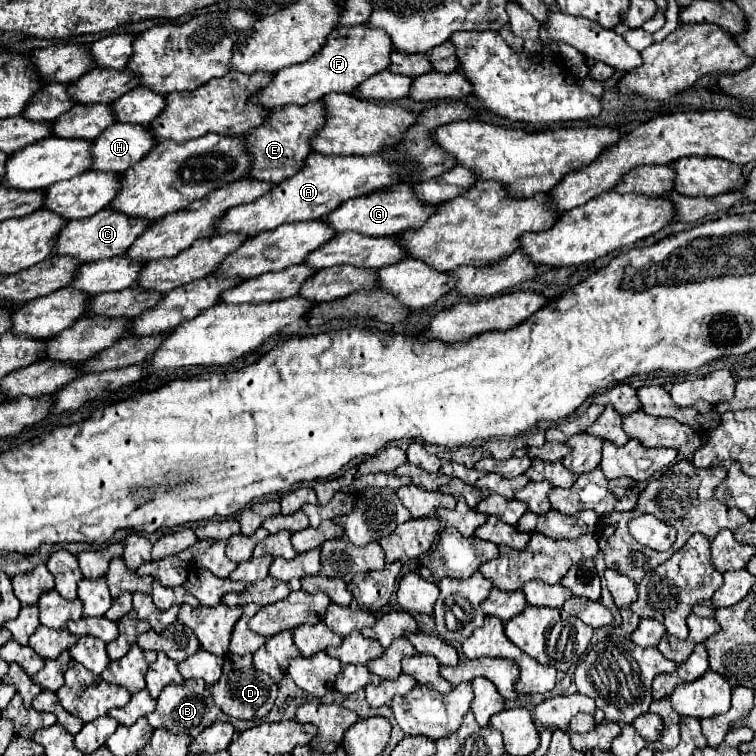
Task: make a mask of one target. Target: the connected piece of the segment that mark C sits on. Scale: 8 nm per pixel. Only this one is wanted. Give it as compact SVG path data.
M109 208L97 212L91 218L81 218L81 220L69 220L61 232L55 236L55 256L71 256L79 262L95 262L103 258L113 258L121 256L133 240L147 228L147 220L131 220L129 216L119 216L117 212L109 212Z

